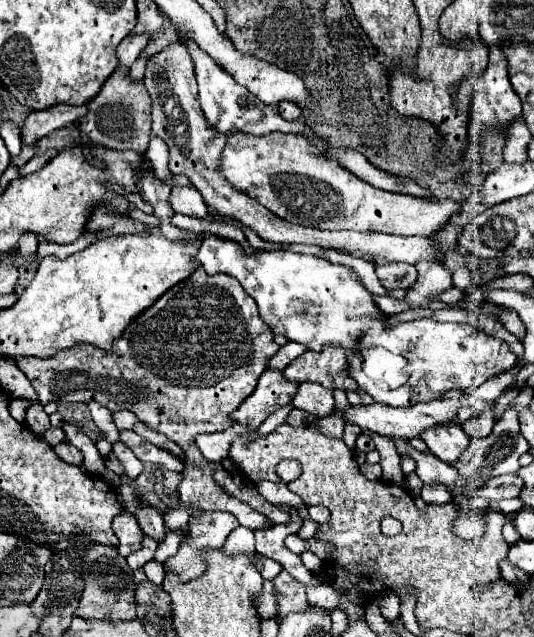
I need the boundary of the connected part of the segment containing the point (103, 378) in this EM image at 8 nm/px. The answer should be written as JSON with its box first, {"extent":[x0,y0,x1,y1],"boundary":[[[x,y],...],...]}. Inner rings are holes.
{"extent":[16,267,280,531],"boundary":[[[198,267],[188,279],[176,283],[162,297],[158,297],[158,301],[152,307],[148,307],[144,313],[132,319],[124,333],[118,339],[114,339],[110,351],[104,351],[90,343],[78,343],[68,349],[56,351],[52,357],[46,359],[20,357],[16,365],[30,379],[42,405],[48,401],[84,401],[84,403],[96,401],[108,407],[110,411],[128,409],[136,413],[136,417],[144,425],[158,433],[164,433],[168,439],[176,441],[182,447],[188,465],[182,471],[183,479],[178,486],[178,493],[186,505],[163,515],[165,526],[169,530],[174,531],[186,526],[187,506],[190,504],[197,504],[197,507],[206,511],[230,511],[236,513],[240,525],[246,525],[250,529],[266,529],[270,527],[270,521],[262,513],[254,511],[240,499],[228,495],[222,487],[214,483],[212,475],[216,471],[216,465],[222,464],[205,459],[194,447],[194,437],[198,433],[224,431],[234,425],[234,419],[230,417],[232,411],[236,411],[240,403],[254,393],[260,373],[268,369],[268,361],[276,355],[278,349],[280,345],[274,343],[272,329],[264,325],[264,321],[258,315],[256,303],[242,289],[242,285],[230,275],[224,273],[208,275],[202,267]]]}

